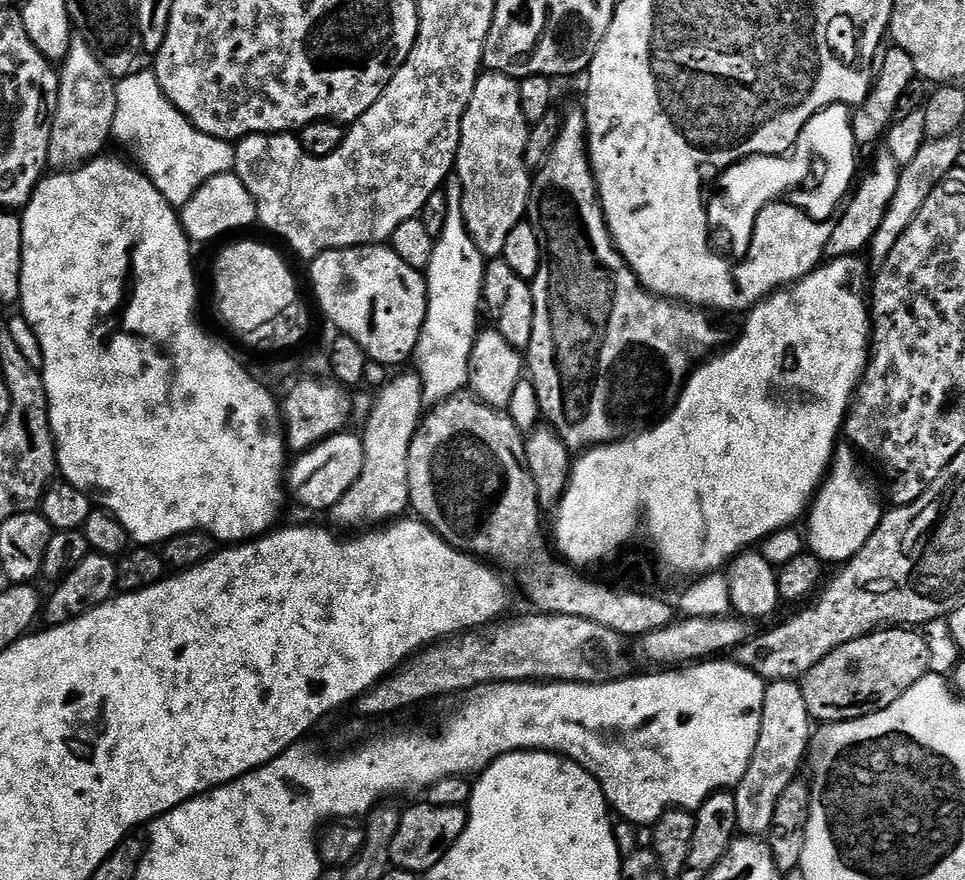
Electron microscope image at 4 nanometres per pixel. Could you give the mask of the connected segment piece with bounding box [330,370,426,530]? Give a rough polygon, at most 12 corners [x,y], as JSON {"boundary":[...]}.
{"boundary":[[415,371],[379,389],[358,482],[330,509],[344,528],[409,511],[410,446],[426,412]]}

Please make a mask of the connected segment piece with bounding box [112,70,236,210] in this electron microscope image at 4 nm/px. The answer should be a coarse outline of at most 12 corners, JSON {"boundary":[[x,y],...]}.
{"boundary":[[155,71],[116,85],[112,140],[173,208],[231,173],[235,147],[198,130]]}

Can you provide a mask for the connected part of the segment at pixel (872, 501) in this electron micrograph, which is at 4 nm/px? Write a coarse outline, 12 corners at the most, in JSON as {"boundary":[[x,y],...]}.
{"boundary":[[837,447],[806,516],[811,555],[839,565],[882,519],[857,453]]}

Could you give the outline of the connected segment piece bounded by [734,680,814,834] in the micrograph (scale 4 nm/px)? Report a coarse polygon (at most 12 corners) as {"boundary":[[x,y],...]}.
{"boundary":[[799,683],[764,689],[760,737],[735,785],[738,829],[764,834],[801,775],[814,721]]}

